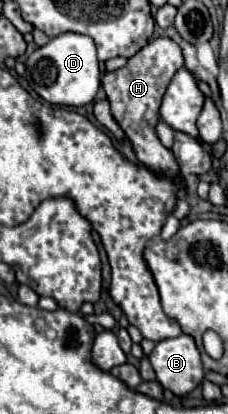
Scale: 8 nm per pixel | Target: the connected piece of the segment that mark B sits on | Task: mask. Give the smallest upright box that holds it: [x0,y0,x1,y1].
[148,334,204,396]

